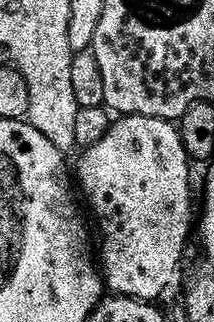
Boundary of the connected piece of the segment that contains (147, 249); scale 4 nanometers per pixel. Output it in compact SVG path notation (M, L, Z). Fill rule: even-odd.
M127 115L110 126L99 145L88 148L82 155L85 156L77 171L75 167L75 179L81 182L81 191L89 198L89 207L105 238L101 243L101 255L99 251L105 286L114 296L156 304L161 301L157 299L172 289L181 271L189 230L195 227L193 191L189 188L191 160L181 140L178 124L168 119Z

